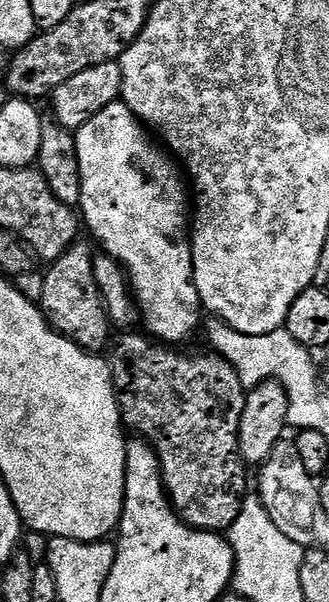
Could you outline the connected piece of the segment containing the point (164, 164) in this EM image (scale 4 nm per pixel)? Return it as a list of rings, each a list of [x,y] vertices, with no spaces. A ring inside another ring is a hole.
[[[124,101],[107,105],[107,109],[99,109],[99,113],[91,117],[91,121],[77,128],[75,138],[79,173],[83,181],[79,215],[84,226],[85,223],[89,226],[96,246],[125,268],[143,323],[145,319],[144,330],[162,344],[184,344],[181,342],[191,338],[193,330],[202,326],[203,308],[193,280],[193,245],[189,216],[191,195],[187,190],[182,168],[158,146],[145,124]]]

